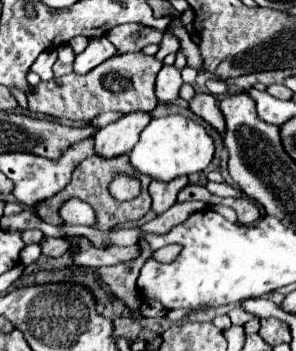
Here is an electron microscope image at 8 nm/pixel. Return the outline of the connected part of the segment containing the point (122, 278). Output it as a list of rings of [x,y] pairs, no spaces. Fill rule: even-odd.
[[[140,240],[142,253],[137,259],[120,262],[113,266],[87,267],[85,273],[98,273],[102,280],[110,286],[114,294],[123,300],[130,309],[140,307],[140,297],[136,289],[136,280],[145,260],[152,255],[149,245]]]

